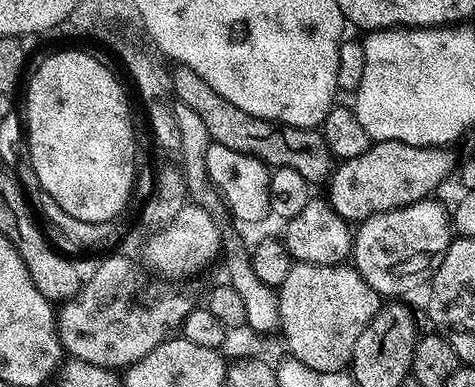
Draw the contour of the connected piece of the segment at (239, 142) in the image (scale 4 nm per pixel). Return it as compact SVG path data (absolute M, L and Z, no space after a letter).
M183 66L175 69L176 73L171 73L172 90L175 99L179 103L190 106L198 118L202 118L202 123L206 125L206 134L210 134L213 142L222 146L230 146L230 150L238 150L242 154L257 156L269 169L289 168L298 170L302 178L310 186L323 185L331 177L334 171L334 157L330 146L326 146L323 131L316 128L299 128L289 124L277 124L275 120L266 118L254 118L246 114L234 102L226 102L218 90L213 90L207 82L202 82L194 70Z

